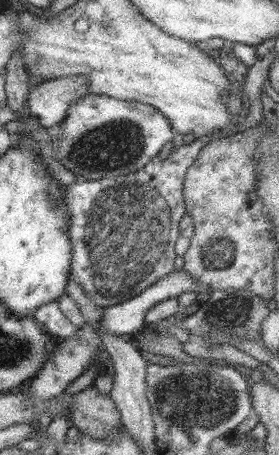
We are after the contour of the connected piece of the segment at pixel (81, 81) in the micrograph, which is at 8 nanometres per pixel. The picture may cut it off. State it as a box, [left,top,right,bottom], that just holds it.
[26,75,87,130]

